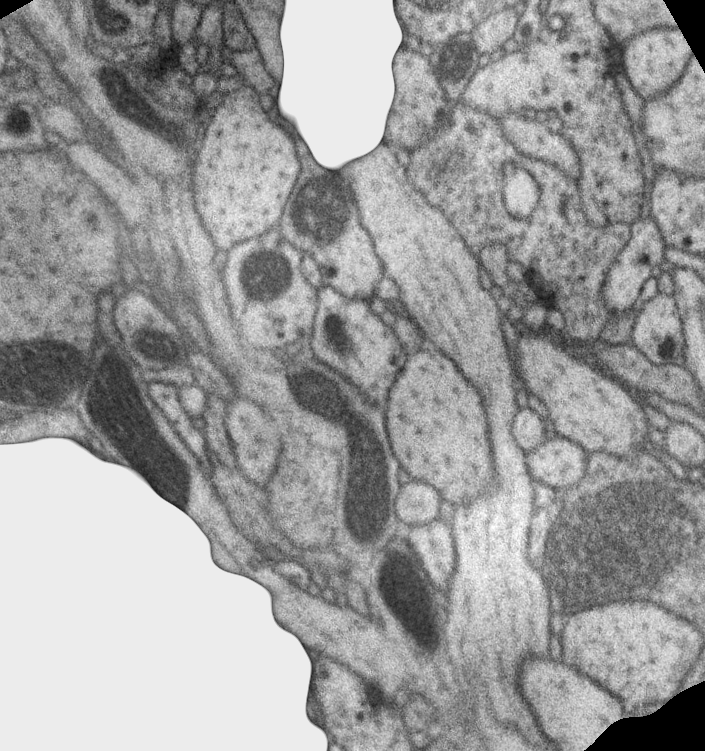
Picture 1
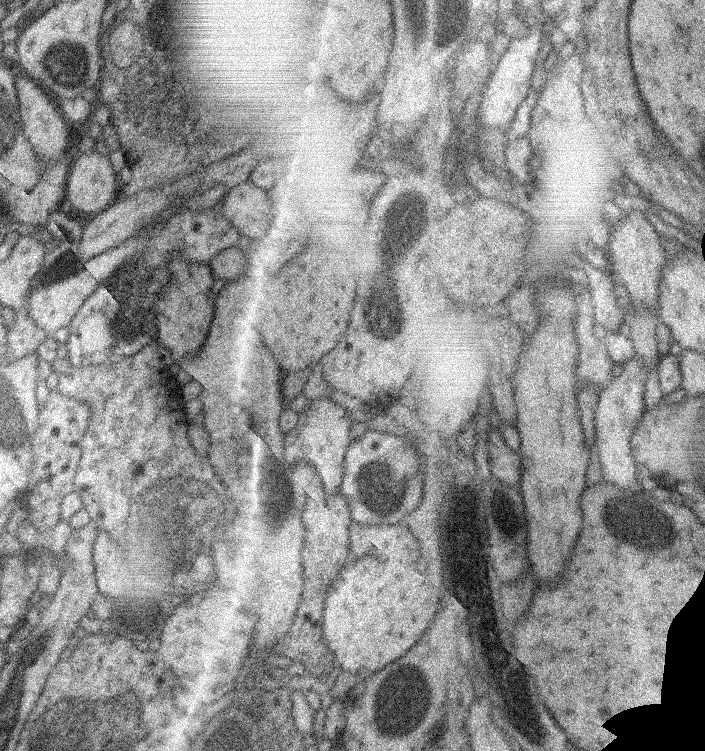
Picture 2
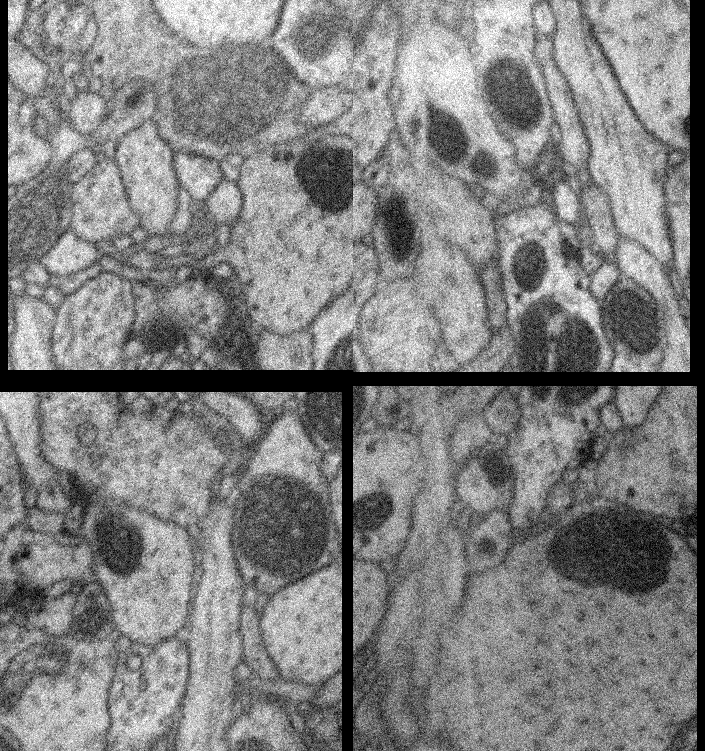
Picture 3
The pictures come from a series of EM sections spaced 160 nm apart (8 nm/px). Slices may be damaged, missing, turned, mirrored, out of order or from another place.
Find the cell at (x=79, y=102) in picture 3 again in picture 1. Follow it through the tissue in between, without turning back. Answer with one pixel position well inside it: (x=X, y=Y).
(x=683, y=442)

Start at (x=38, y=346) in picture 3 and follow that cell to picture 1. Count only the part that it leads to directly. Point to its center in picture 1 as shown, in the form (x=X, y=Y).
(x=530, y=138)

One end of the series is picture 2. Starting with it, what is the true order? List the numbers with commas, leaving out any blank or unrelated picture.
2, 1, 3

